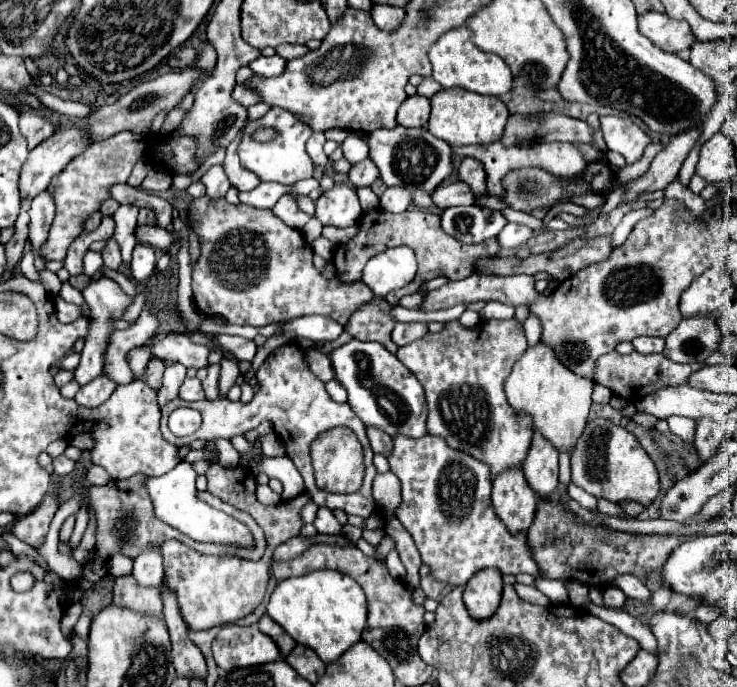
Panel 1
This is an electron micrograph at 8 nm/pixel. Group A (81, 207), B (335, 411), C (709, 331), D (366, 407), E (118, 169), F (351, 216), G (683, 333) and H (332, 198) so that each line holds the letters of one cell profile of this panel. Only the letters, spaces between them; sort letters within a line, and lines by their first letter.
A E
B
C G
D
F H

